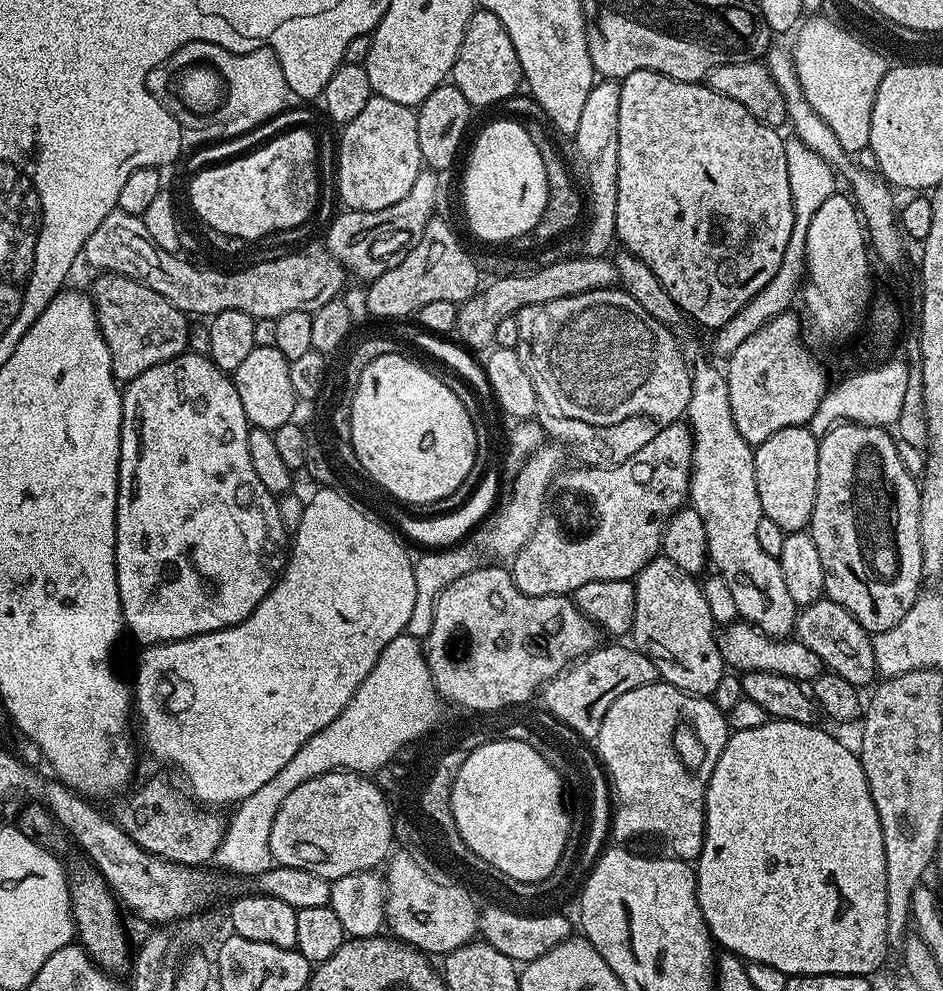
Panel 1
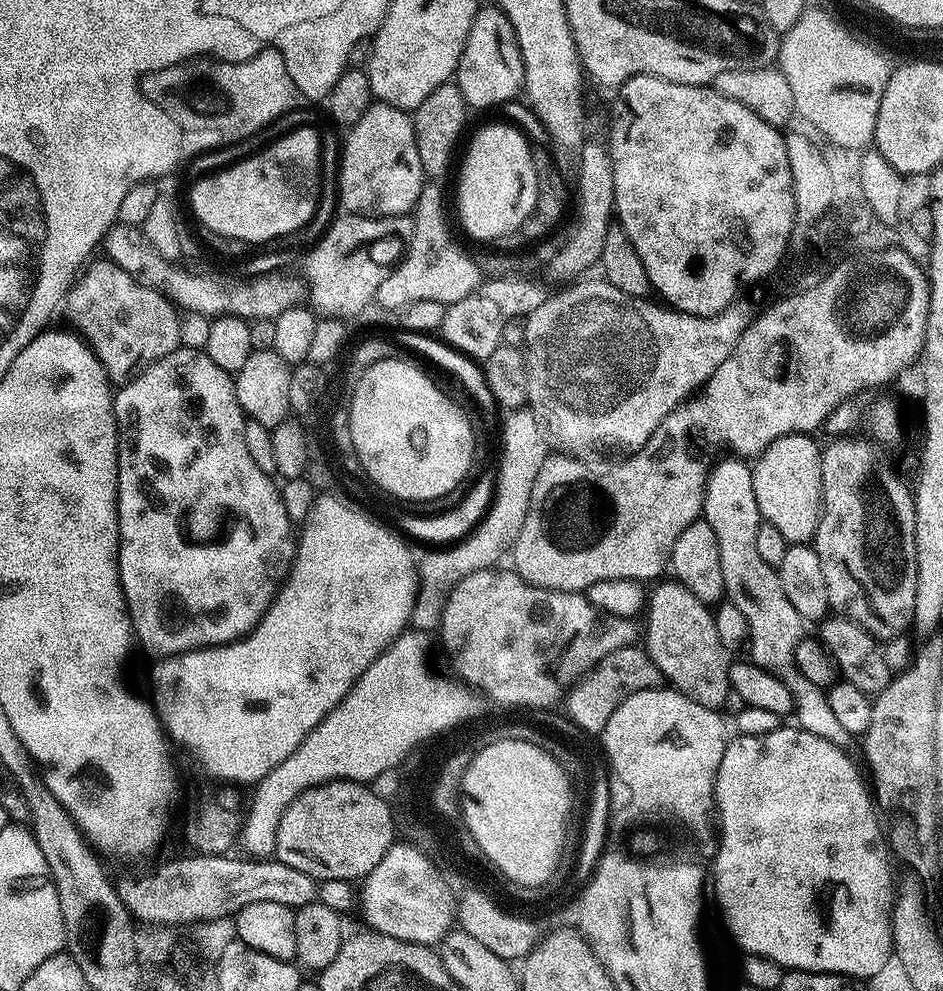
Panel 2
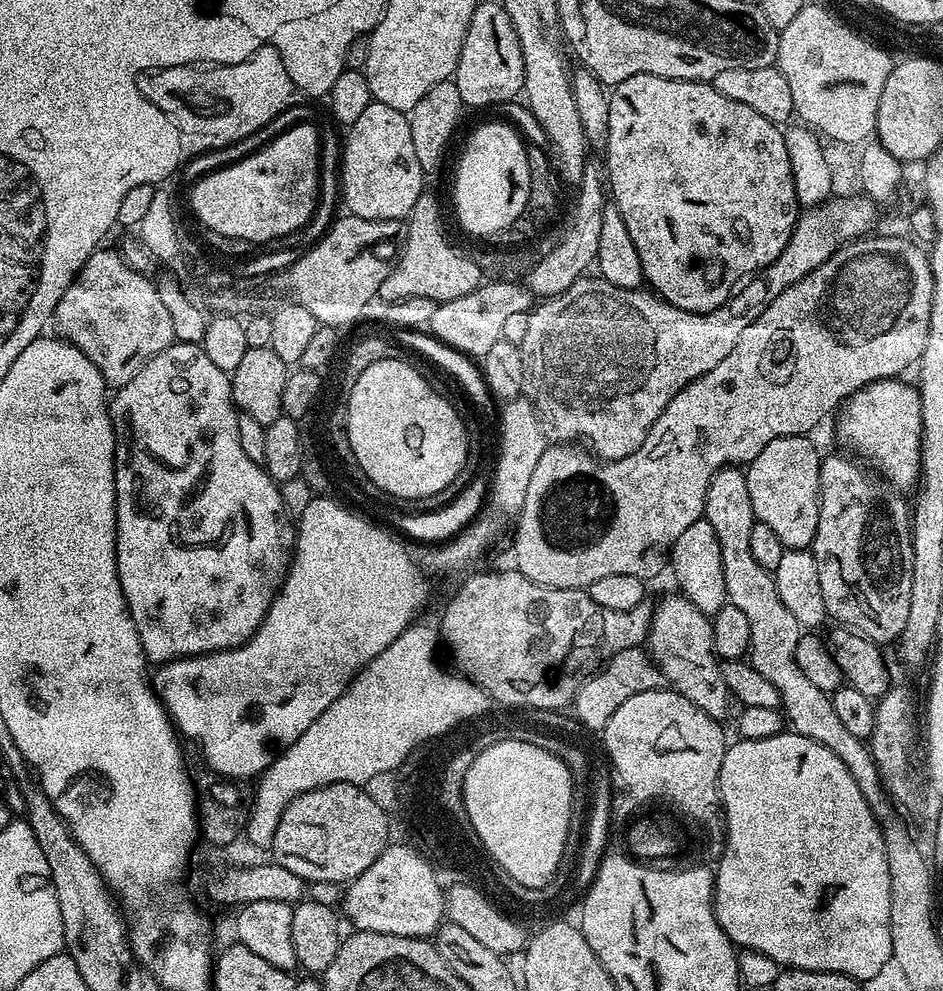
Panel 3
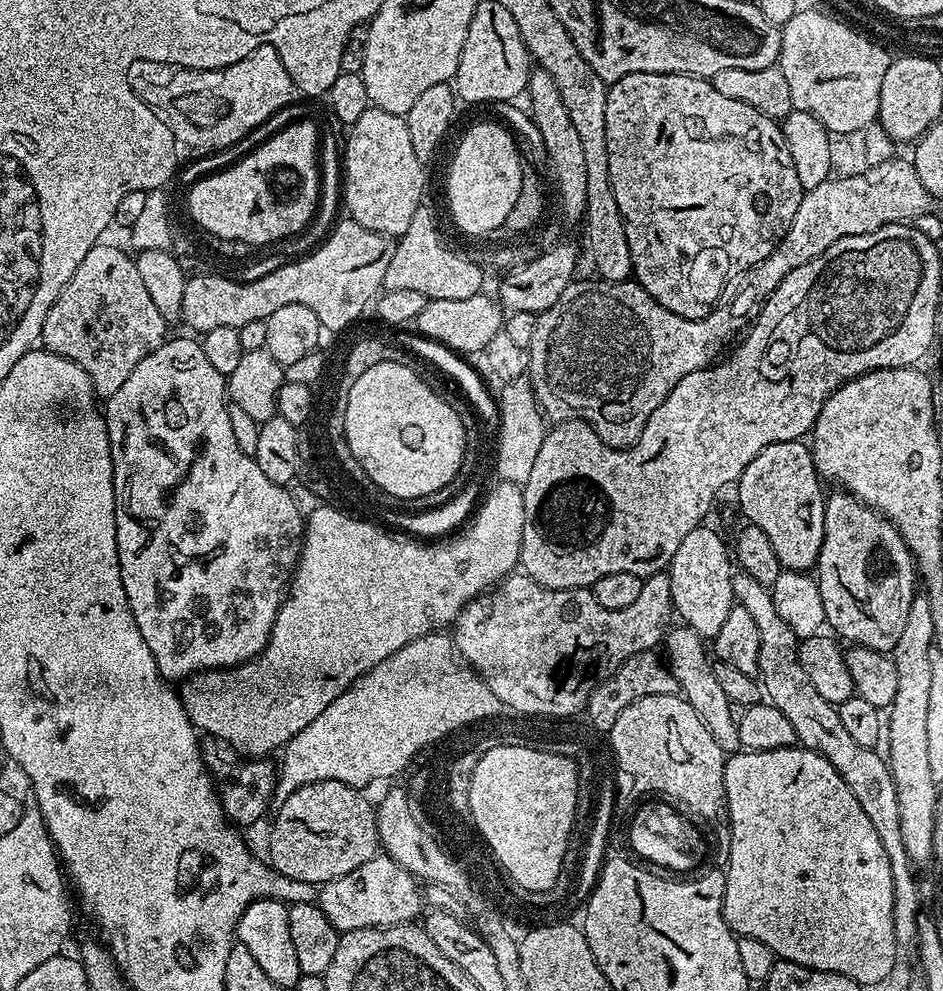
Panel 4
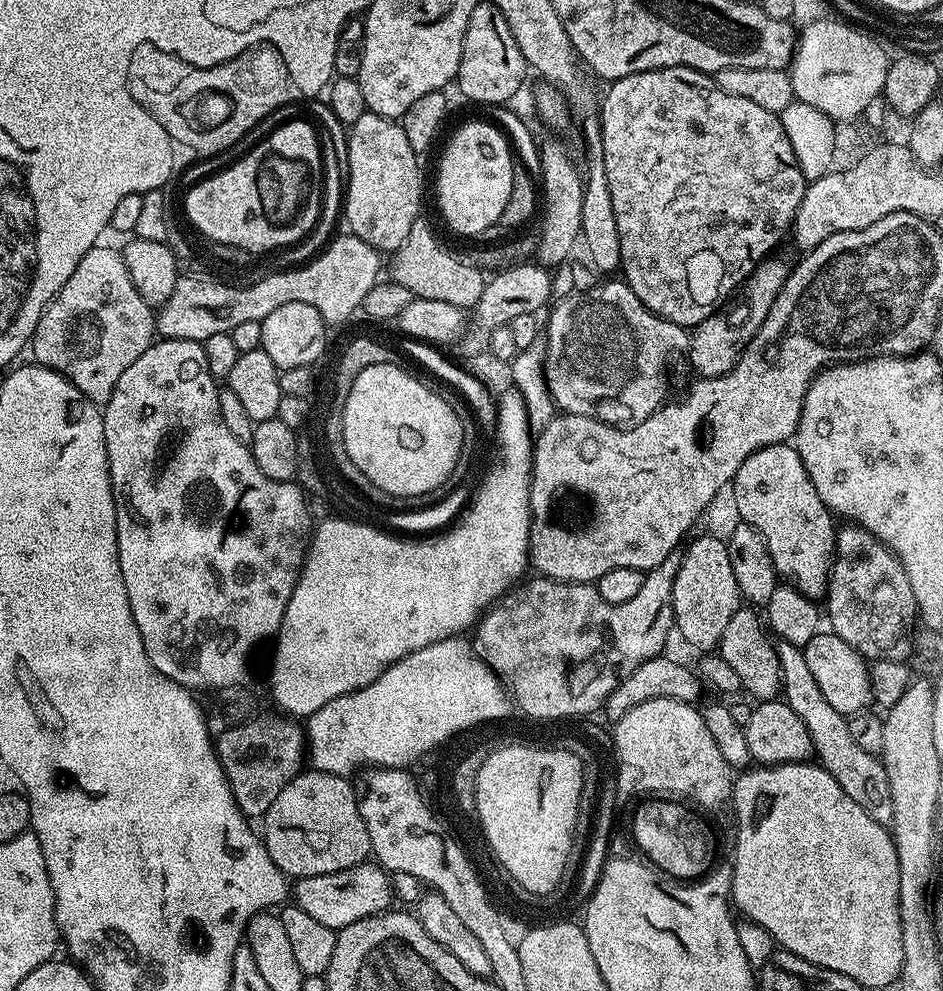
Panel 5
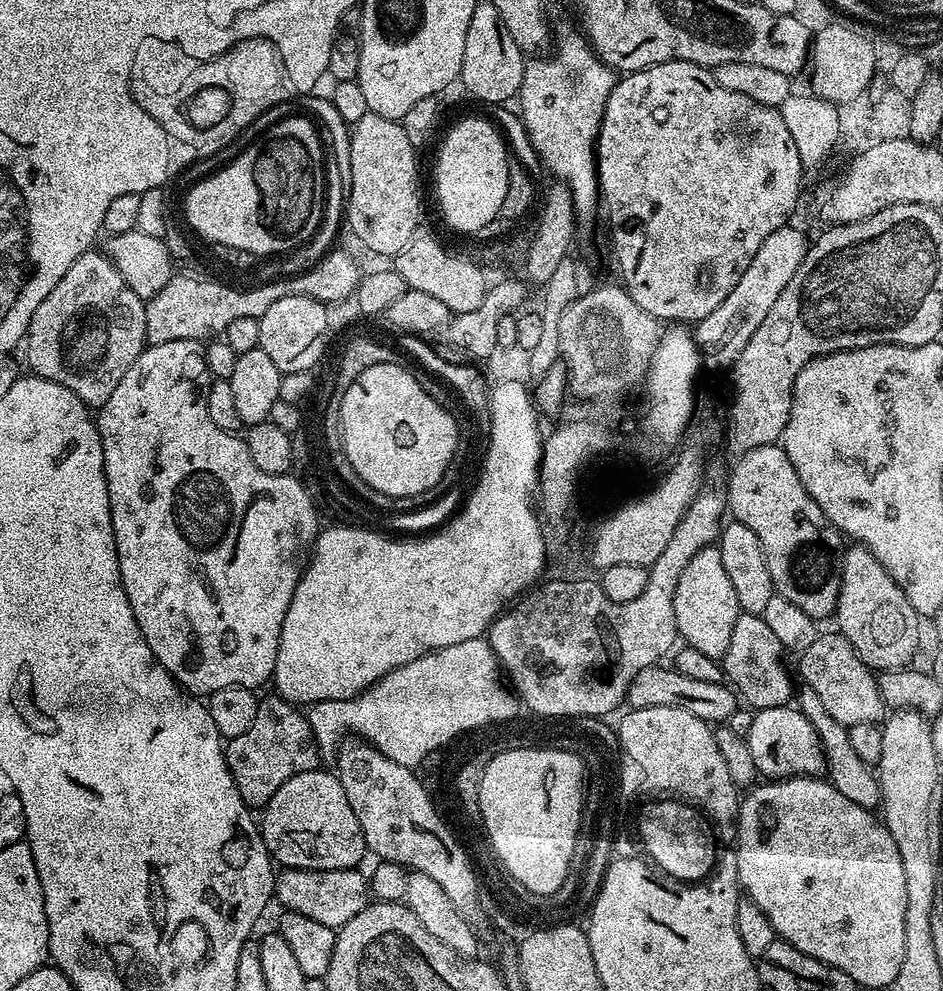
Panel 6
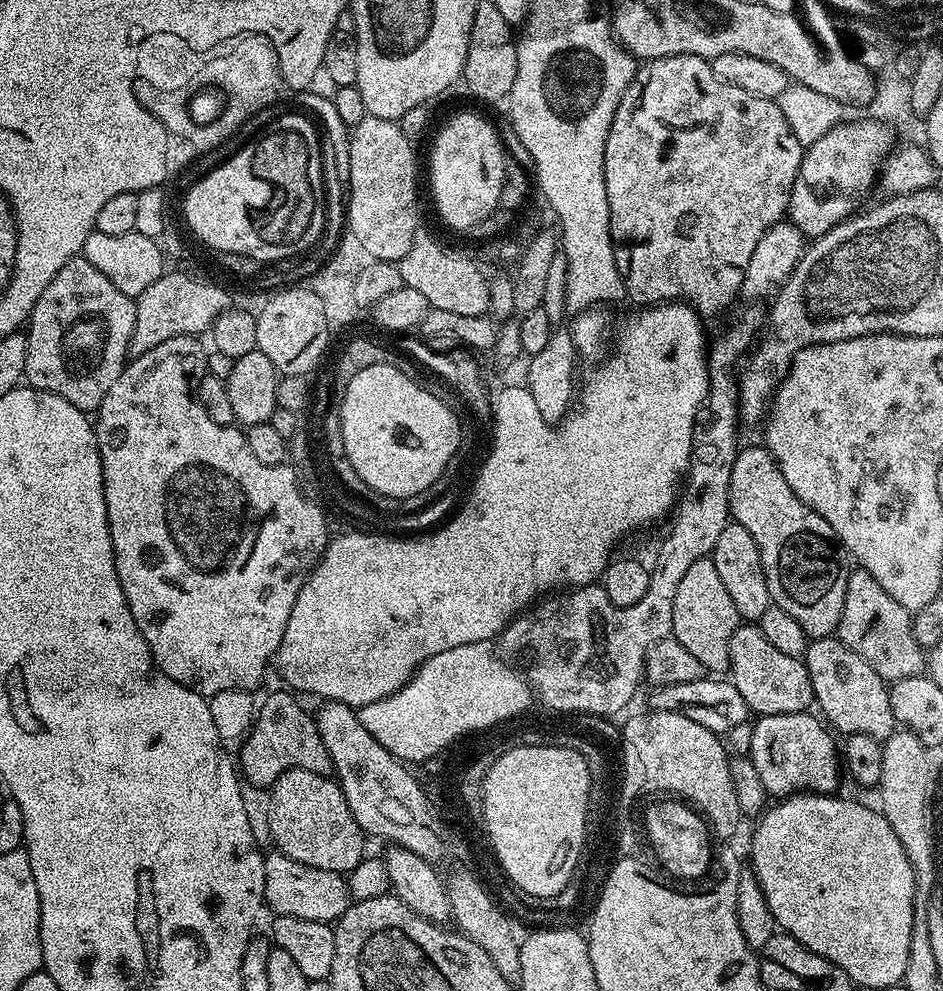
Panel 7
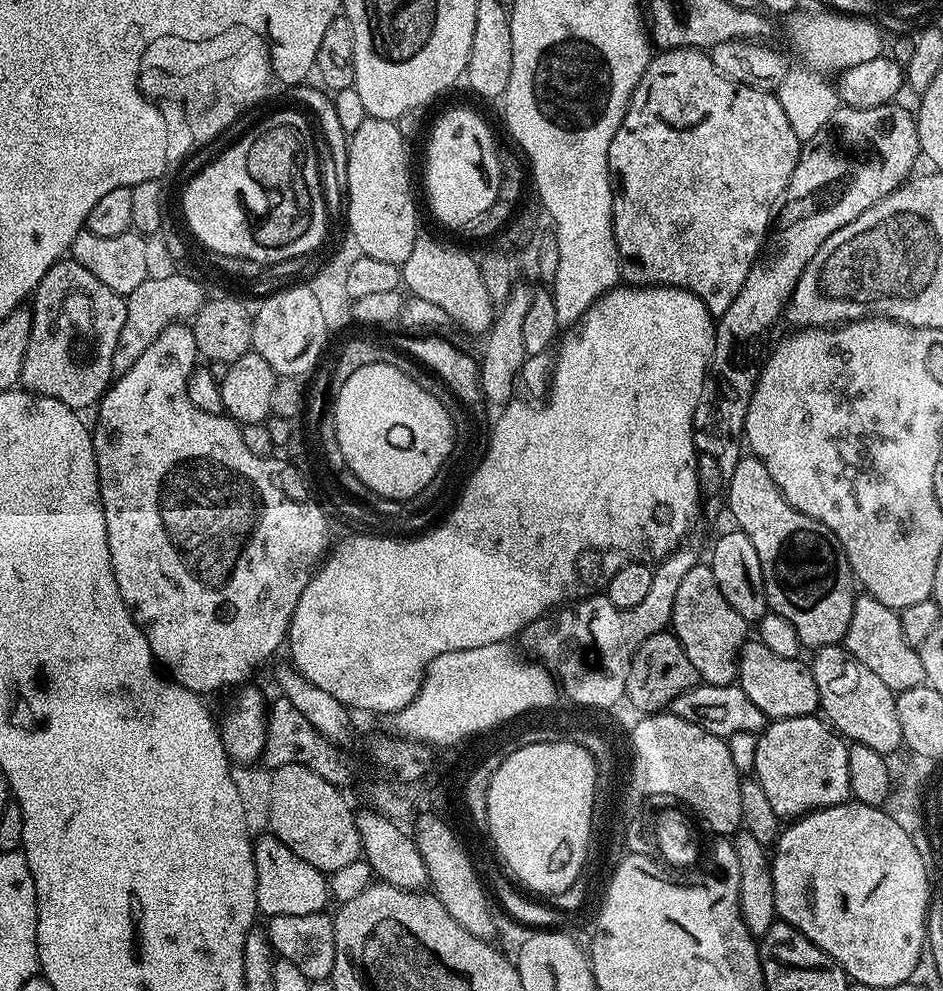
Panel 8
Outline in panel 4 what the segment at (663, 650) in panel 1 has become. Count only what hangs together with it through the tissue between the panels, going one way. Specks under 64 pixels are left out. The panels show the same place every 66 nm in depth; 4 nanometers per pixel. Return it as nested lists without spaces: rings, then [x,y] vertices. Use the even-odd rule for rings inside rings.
[[[687,626],[673,627],[667,633],[666,645],[668,644],[668,656],[666,652],[666,663],[672,669],[674,678],[680,683],[680,692],[684,699],[694,706],[694,714],[706,722],[706,730],[714,734],[714,742],[722,746],[725,754],[735,754],[741,751],[740,726],[734,722],[730,714],[730,698],[722,691],[722,682],[718,682],[713,657],[710,648],[706,645],[705,637],[699,636],[694,629]]]

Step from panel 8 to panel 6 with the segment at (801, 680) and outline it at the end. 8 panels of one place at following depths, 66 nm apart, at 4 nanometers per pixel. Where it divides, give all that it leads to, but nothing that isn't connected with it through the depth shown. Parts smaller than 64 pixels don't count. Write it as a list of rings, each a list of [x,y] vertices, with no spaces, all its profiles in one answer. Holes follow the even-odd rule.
[[[741,612],[734,630],[730,633],[730,646],[722,658],[722,667],[727,683],[734,689],[737,697],[749,709],[759,710],[785,706],[793,699],[792,680],[788,677],[788,668],[784,665],[785,649],[781,648],[778,638],[766,626],[763,616]]]

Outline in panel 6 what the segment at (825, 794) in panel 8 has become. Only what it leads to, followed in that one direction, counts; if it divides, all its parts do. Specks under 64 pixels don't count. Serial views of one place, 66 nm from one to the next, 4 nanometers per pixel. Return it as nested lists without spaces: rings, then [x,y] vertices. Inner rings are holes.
[[[774,706],[762,708],[752,712],[750,730],[747,734],[748,749],[754,757],[754,766],[761,777],[769,781],[786,780],[789,776],[818,776],[823,777],[826,772],[822,742],[818,738],[818,730],[810,726],[806,714],[800,712],[796,706]]]

